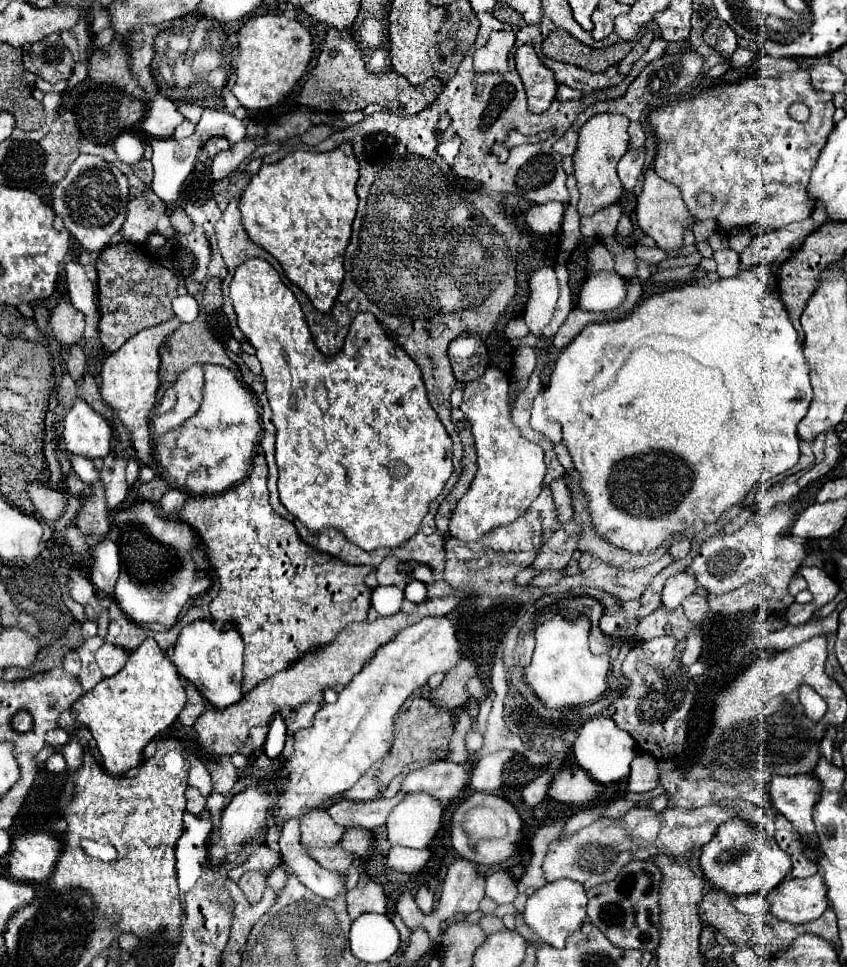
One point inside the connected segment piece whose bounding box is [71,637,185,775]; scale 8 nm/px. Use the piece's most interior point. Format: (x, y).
(123, 712)

